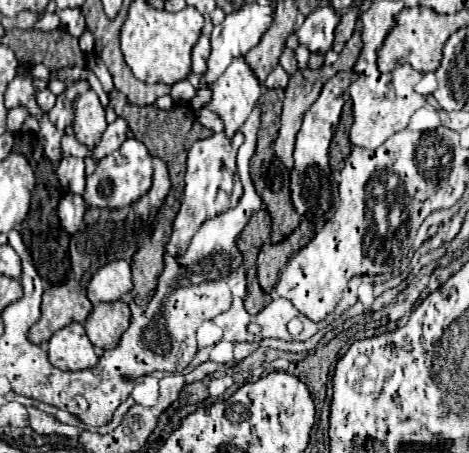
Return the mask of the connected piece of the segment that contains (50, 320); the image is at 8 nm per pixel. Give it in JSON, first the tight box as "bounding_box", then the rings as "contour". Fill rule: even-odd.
{"bounding_box":[27,277,93,345],"contour":[[[69,277],[62,284],[51,286],[43,293],[41,319],[29,329],[27,339],[35,345],[41,345],[49,341],[57,329],[75,321],[83,323],[91,309],[93,305],[87,297],[83,297],[79,281]]]}

